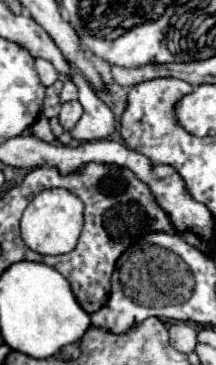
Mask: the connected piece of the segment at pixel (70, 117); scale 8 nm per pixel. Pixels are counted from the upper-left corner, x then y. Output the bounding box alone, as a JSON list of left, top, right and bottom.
[59,100,83,130]

